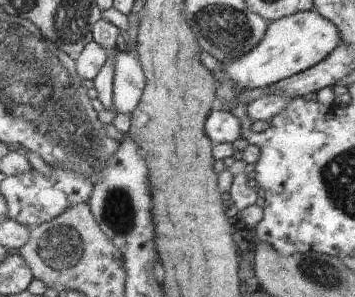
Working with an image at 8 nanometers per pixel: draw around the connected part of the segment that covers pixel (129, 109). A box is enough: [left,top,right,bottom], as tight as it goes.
[113,51,145,114]

